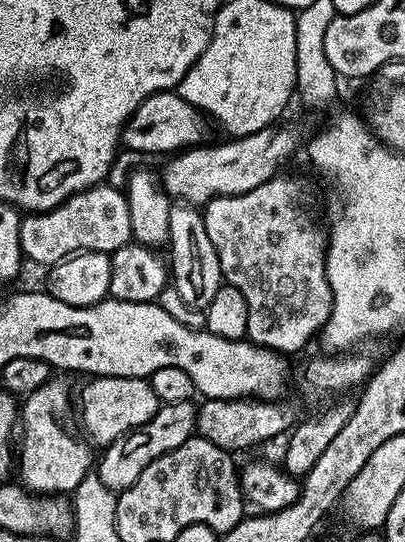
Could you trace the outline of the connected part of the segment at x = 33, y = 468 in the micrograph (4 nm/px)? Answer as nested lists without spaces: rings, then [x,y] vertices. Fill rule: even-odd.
[[[49,381],[43,387],[31,392],[27,396],[28,399],[22,403],[22,410],[19,412],[18,419],[24,423],[24,447],[28,451],[32,451],[32,455],[28,455],[24,460],[19,460],[18,471],[20,467],[20,475],[24,478],[24,483],[29,492],[32,493],[72,493],[75,492],[78,484],[82,482],[85,475],[89,474],[91,465],[94,463],[94,455],[92,459],[93,448],[87,442],[79,443],[72,435],[67,435],[60,428],[60,423],[56,420],[56,402],[59,401],[60,395],[56,392],[55,382]]]

